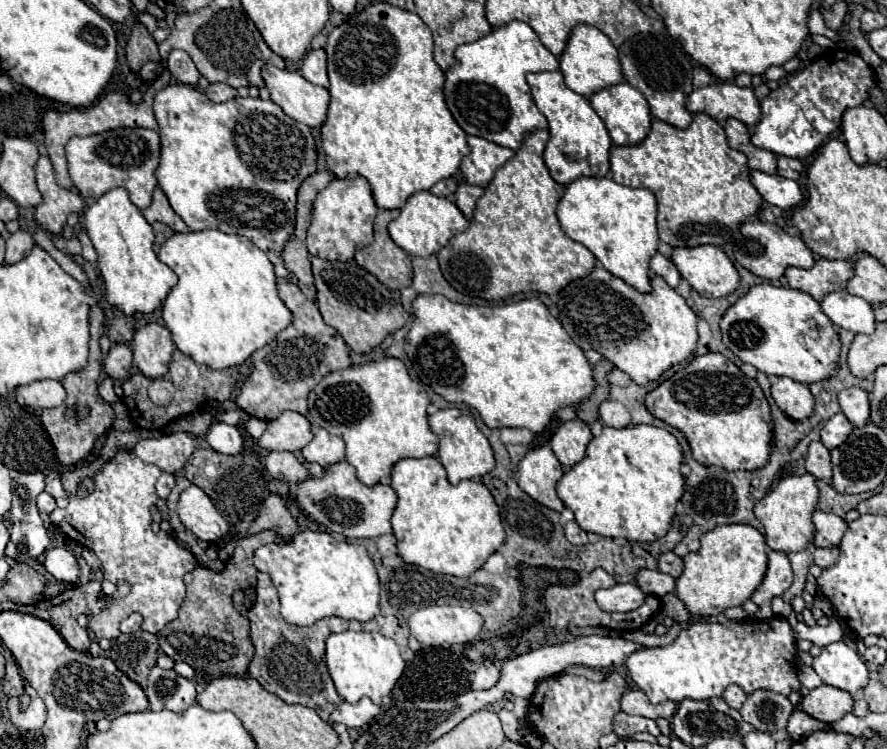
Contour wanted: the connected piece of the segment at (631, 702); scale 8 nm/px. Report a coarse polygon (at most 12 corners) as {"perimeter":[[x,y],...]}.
{"perimeter":[[643,690],[621,698],[627,714],[671,720],[675,702],[651,704]]}

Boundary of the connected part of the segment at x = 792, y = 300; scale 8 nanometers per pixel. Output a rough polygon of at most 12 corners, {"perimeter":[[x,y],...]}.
{"perimeter":[[757,284],[721,318],[759,372],[837,374],[841,340],[807,292]]}

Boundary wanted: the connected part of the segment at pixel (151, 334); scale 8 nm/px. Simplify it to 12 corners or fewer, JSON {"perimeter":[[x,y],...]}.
{"perimeter":[[147,324],[133,338],[133,362],[163,378],[173,356],[171,332]]}

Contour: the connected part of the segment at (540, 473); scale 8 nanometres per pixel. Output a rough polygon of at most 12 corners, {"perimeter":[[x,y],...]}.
{"perimeter":[[547,446],[519,462],[519,486],[539,504],[561,512],[557,482],[565,474]]}

